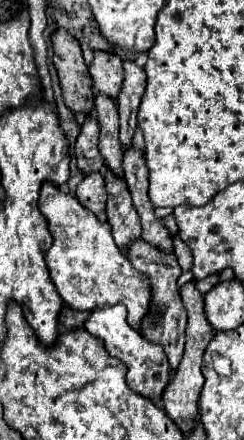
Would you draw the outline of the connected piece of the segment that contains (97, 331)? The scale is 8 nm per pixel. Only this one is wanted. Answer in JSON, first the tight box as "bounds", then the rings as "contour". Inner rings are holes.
{"bounds":[85,304,171,402],"contour":[[[123,304],[97,308],[95,312],[91,312],[89,320],[85,322],[85,328],[87,328],[87,332],[91,332],[93,336],[103,340],[105,350],[109,352],[109,356],[119,358],[127,366],[127,370],[129,370],[127,386],[135,394],[141,394],[141,396],[149,398],[151,402],[159,402],[161,396],[163,396],[165,386],[169,384],[169,376],[171,376],[171,366],[167,362],[167,354],[163,354],[163,348],[159,344],[149,342],[137,330],[133,330],[127,324],[125,318],[127,318],[127,310],[123,308]]]}

